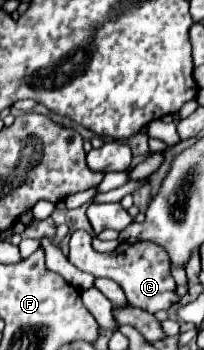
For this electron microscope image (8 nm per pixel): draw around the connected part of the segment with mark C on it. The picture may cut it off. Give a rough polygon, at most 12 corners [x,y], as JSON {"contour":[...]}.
{"contour":[[86,230],[70,236],[68,260],[114,280],[146,312],[178,302],[170,256],[148,240],[92,248]]}

